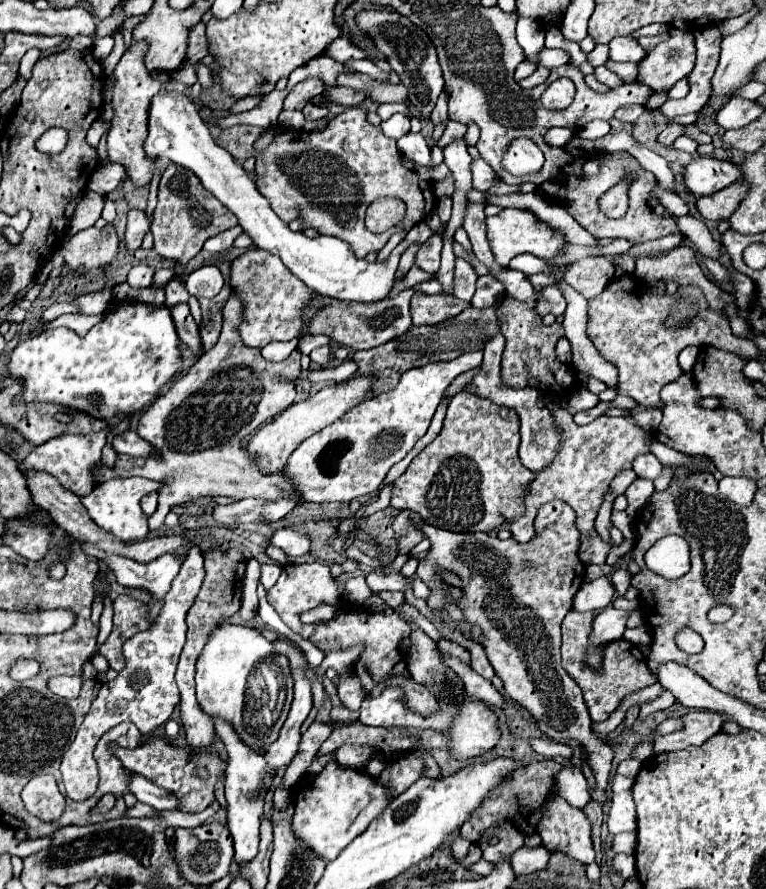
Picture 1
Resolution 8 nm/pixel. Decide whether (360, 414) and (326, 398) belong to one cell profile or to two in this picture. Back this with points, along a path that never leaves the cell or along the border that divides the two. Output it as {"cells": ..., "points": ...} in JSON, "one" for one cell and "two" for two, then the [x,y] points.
{"cells":"two","points":[[285,466],[291,453],[307,437],[311,437],[313,433],[324,429],[333,421],[339,419],[341,415],[347,413],[351,407],[372,396]]}

